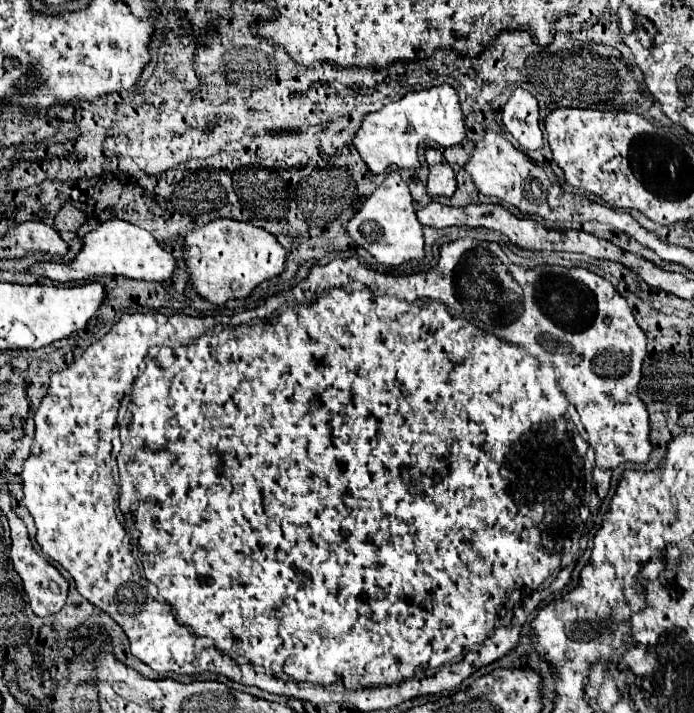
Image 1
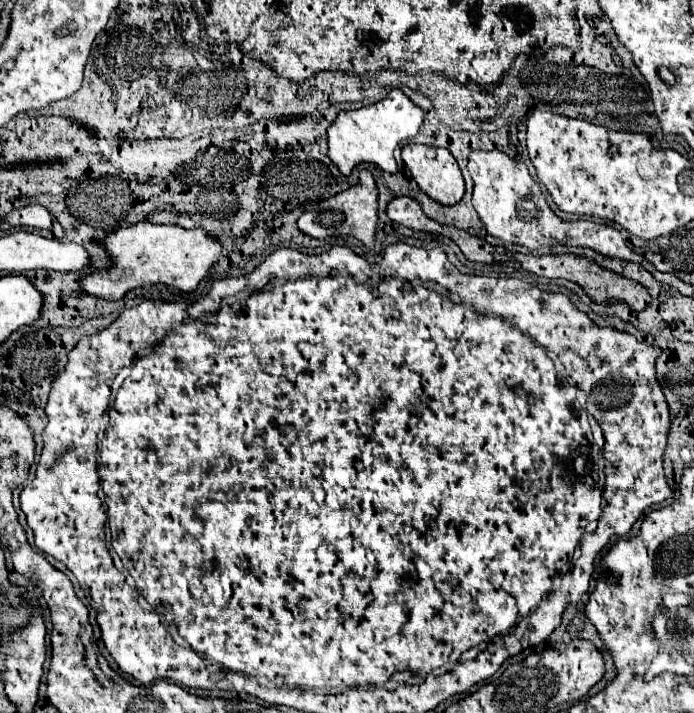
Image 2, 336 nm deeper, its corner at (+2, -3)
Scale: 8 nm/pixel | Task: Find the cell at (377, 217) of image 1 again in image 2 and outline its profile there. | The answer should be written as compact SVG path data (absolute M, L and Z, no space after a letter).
M361 169L359 181L353 187L349 187L349 189L345 189L329 199L323 199L311 211L305 211L297 219L297 227L299 227L299 231L303 231L305 235L311 235L315 239L349 235L349 237L359 239L365 247L373 249L375 229L377 229L377 187L375 187L371 171Z

